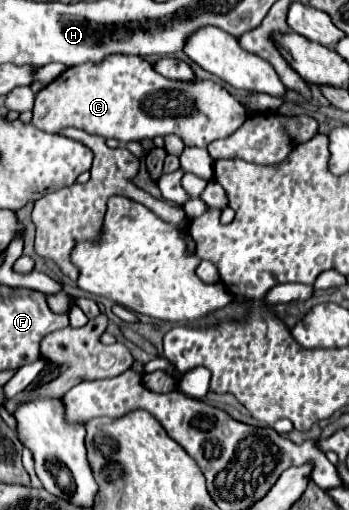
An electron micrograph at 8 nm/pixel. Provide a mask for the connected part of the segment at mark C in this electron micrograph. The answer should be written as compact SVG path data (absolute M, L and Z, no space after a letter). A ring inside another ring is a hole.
M111 54L103 58L99 64L85 62L73 68L67 68L57 80L47 84L35 98L33 108L33 126L45 132L59 132L61 128L79 128L89 134L99 134L103 138L117 138L121 144L145 138L157 138L167 134L177 134L185 144L205 148L213 140L231 136L243 122L247 120L245 108L239 100L235 100L221 84L211 80L169 80L159 76L153 66L141 56L129 54Z

